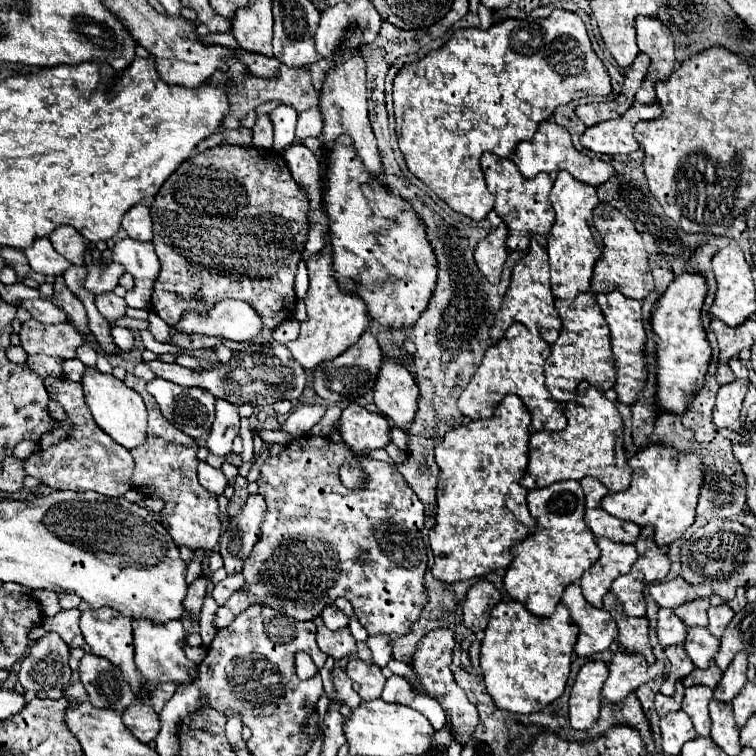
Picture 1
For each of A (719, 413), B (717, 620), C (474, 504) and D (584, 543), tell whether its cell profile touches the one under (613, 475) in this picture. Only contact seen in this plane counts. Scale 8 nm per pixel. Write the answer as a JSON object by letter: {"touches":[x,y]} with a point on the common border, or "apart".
{"A":"apart","B":"apart","C":{"touches":[527,463]},"D":{"touches":[555,482]}}

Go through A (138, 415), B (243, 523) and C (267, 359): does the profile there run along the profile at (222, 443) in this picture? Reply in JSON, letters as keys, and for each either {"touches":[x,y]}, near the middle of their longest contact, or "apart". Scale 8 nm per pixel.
{"A":"apart","B":"apart","C":{"touches":[227,401]}}

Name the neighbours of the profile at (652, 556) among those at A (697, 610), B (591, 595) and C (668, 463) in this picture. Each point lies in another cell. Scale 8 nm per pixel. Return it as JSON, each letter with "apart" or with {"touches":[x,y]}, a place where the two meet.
{"A":"apart","B":{"touches":[629,568]},"C":{"touches":[654,535]}}

